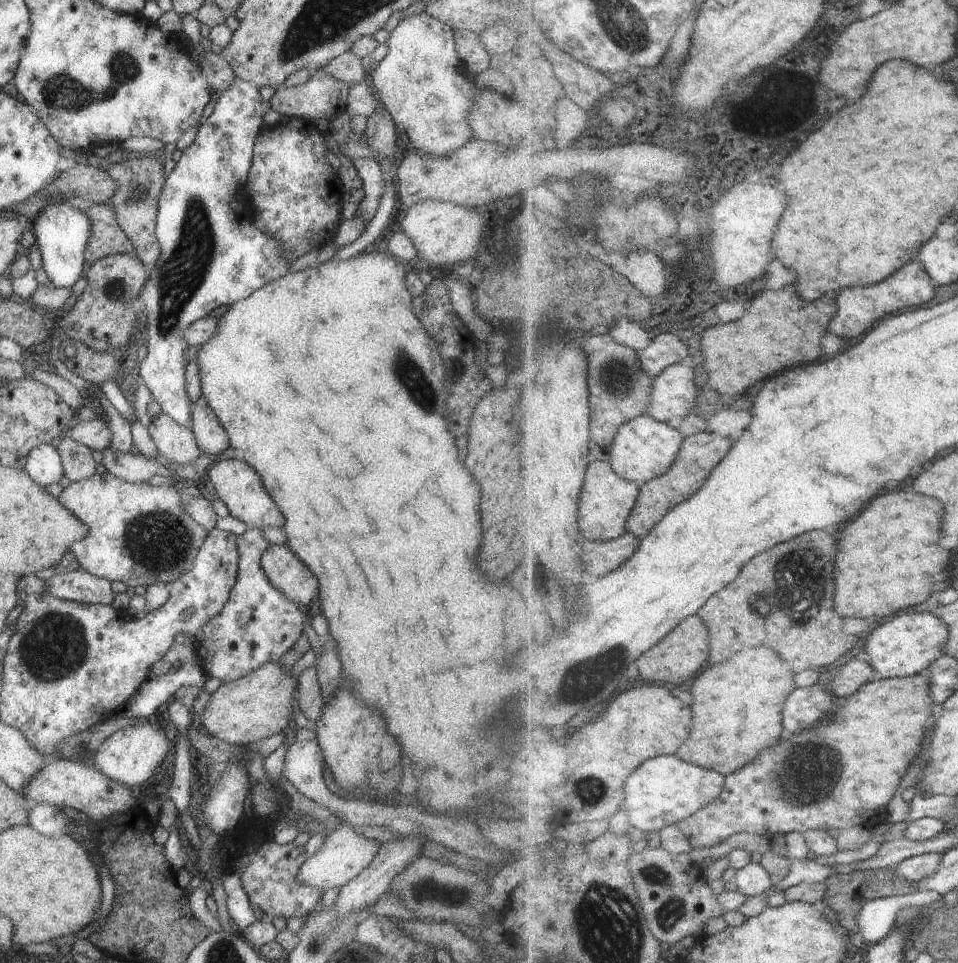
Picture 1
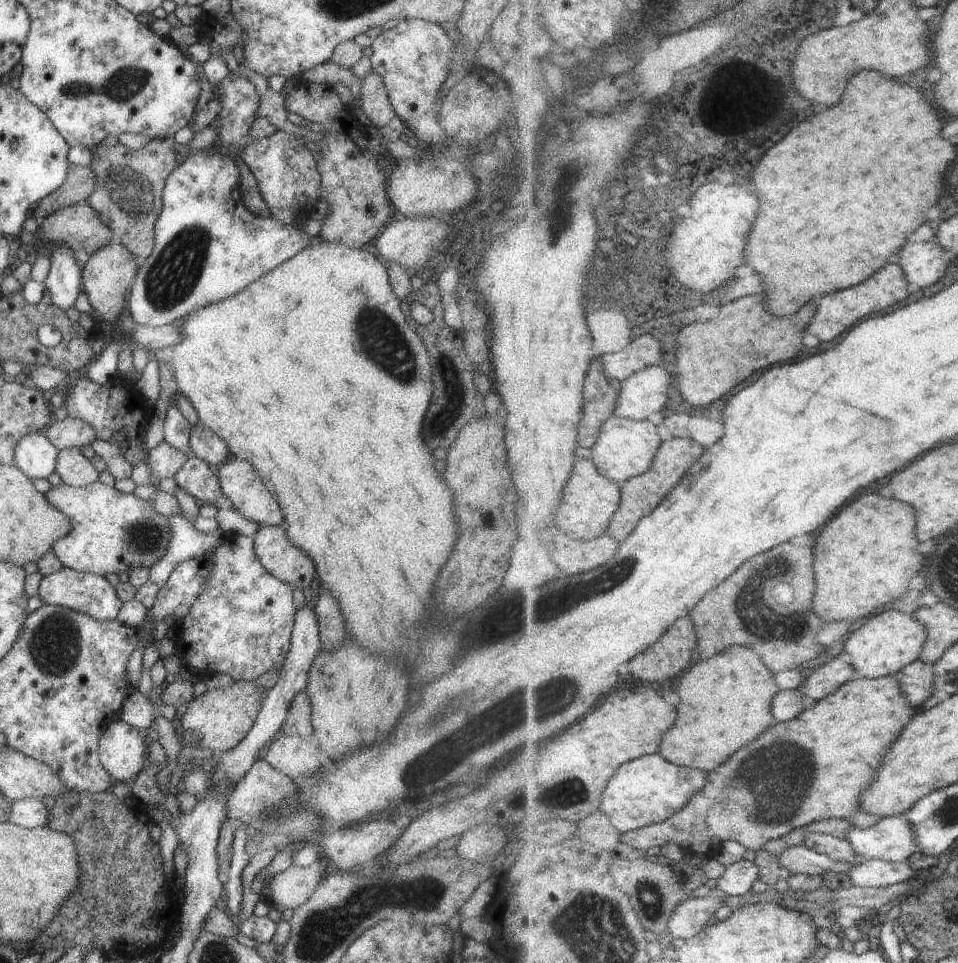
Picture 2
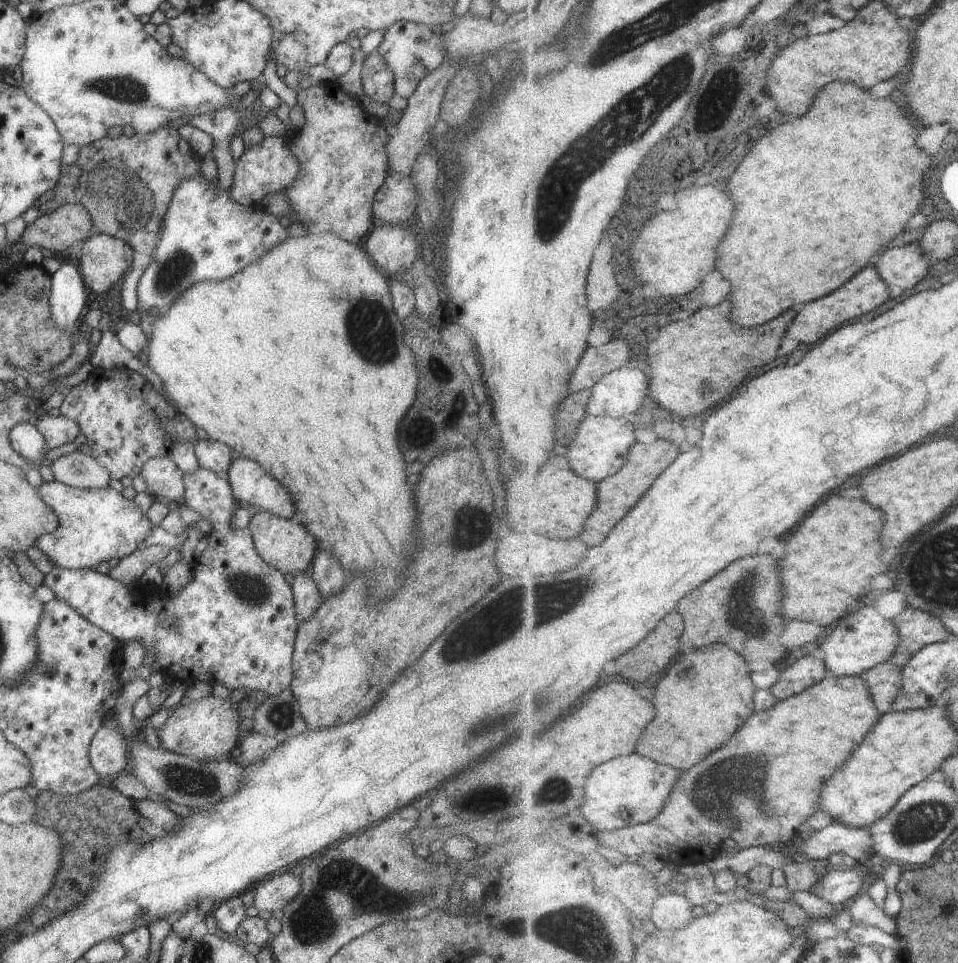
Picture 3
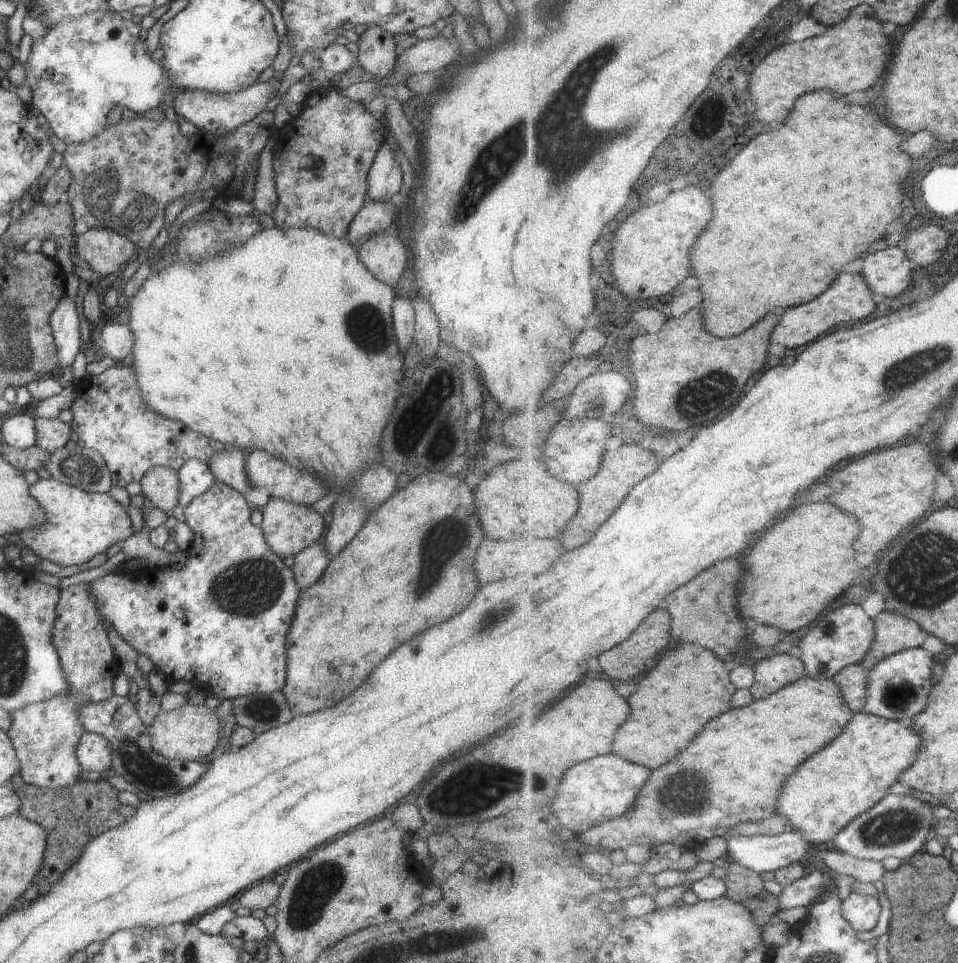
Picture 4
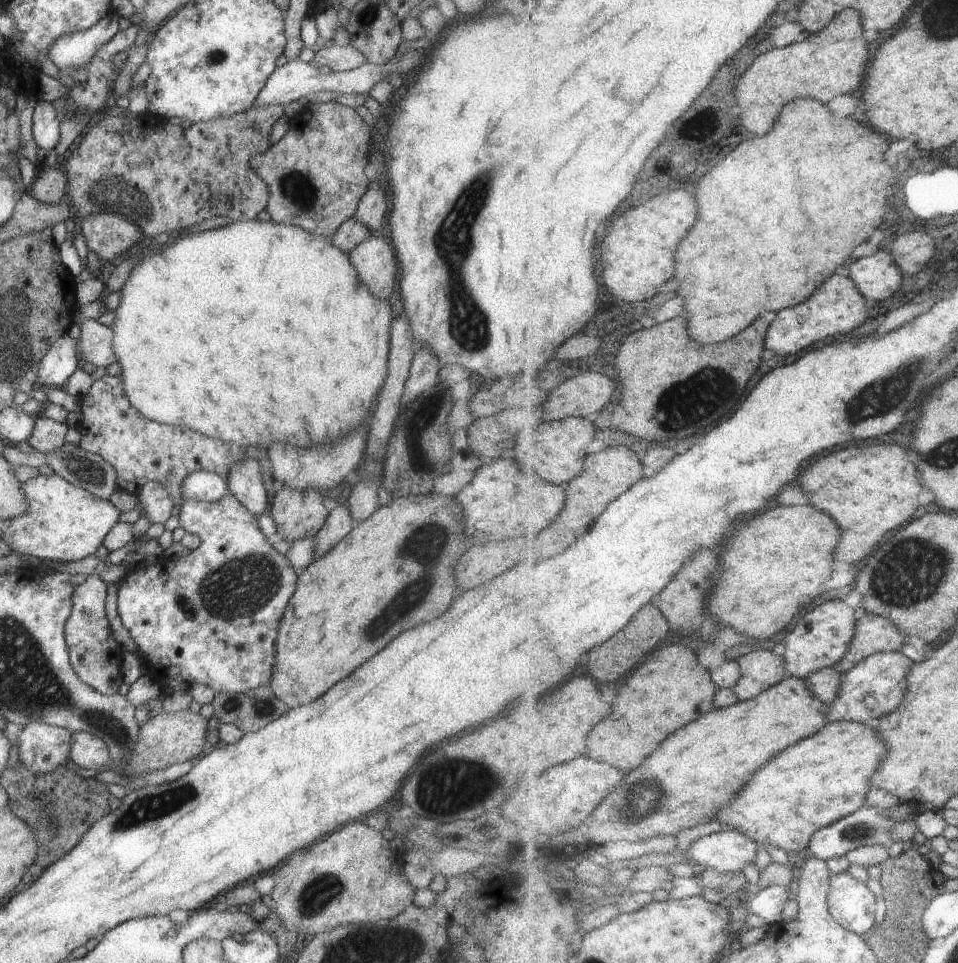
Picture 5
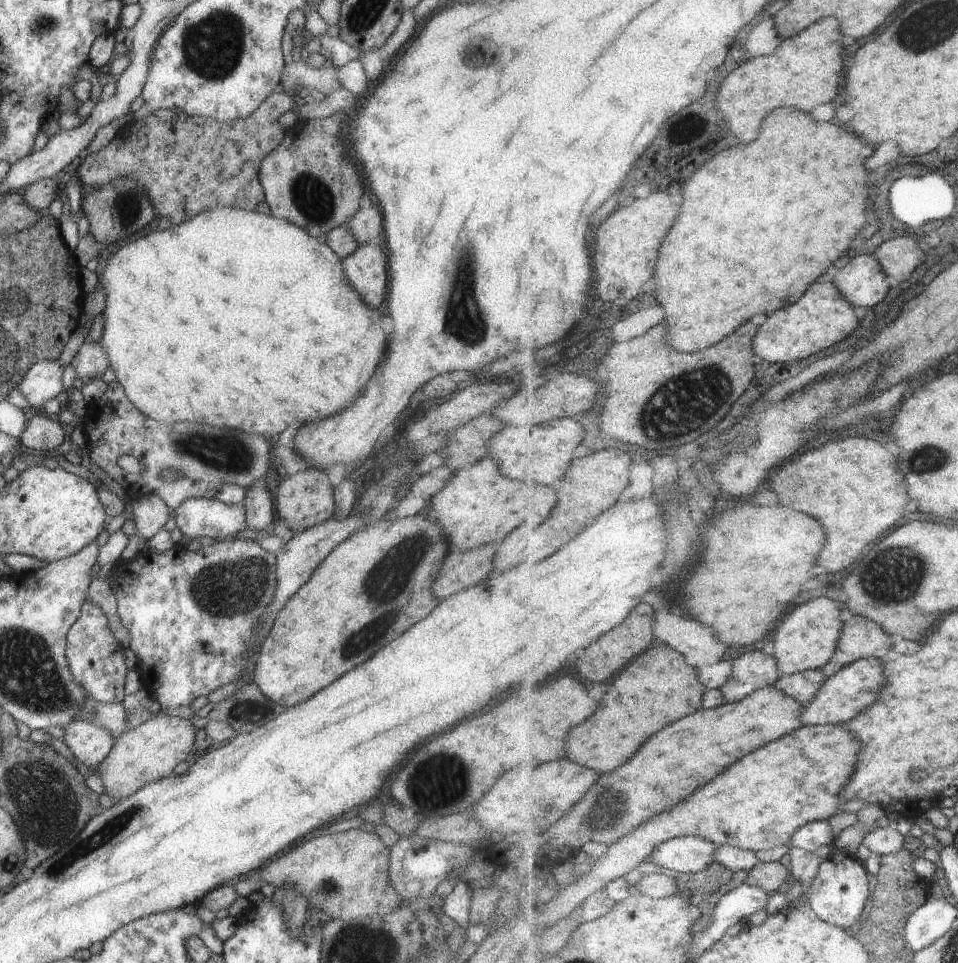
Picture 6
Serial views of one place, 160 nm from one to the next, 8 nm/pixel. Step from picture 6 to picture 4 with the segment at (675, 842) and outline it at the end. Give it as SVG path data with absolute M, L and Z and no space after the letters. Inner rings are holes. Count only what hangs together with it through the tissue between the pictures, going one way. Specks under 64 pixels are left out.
M791 831L780 835L734 835L727 840L730 860L755 872L777 872L790 867L811 854L813 843L801 833Z

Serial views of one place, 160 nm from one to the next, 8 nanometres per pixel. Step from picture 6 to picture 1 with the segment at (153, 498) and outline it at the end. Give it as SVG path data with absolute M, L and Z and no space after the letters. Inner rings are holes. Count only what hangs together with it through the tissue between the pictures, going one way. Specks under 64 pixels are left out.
M161 413L148 416L147 430L155 444L156 452L171 464L187 464L200 456L193 432L189 427L175 424L169 416Z

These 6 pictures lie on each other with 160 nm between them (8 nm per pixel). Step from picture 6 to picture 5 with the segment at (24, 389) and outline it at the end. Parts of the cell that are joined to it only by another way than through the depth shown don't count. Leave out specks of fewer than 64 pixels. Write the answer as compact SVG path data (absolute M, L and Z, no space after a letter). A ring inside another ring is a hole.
M63 333L39 361L37 387L64 387L71 373L80 366L77 341Z

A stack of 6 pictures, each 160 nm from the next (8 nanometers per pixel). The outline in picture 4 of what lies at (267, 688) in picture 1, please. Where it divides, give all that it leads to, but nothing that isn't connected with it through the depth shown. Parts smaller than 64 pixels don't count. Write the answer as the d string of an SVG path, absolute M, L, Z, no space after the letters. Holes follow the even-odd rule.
M187 702L176 709L159 711L148 726L151 748L168 759L184 761L204 760L219 740L219 719L215 710L203 705L191 705Z

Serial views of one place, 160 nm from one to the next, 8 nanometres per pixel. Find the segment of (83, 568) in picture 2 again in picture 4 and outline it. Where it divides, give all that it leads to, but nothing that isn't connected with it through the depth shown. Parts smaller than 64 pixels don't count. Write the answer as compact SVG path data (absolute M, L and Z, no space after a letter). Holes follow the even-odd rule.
M51 478L38 479L29 486L29 491L42 508L46 520L35 528L15 533L12 540L16 548L27 546L41 559L45 558L64 567L80 565L134 533L130 515L124 506L112 500L108 492L85 492Z

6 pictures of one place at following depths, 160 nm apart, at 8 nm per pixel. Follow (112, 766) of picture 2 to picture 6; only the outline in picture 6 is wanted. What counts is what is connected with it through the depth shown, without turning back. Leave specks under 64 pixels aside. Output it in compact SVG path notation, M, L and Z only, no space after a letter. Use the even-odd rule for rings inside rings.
M71 721L64 730L63 741L77 761L95 770L111 750L114 738L90 722Z

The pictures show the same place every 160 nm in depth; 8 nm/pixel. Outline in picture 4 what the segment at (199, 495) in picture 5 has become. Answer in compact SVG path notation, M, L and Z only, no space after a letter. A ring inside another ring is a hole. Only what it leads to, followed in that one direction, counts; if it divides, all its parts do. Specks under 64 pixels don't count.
M190 458L176 470L178 474L178 504L184 507L194 496L205 492L214 481L210 468L203 461Z

